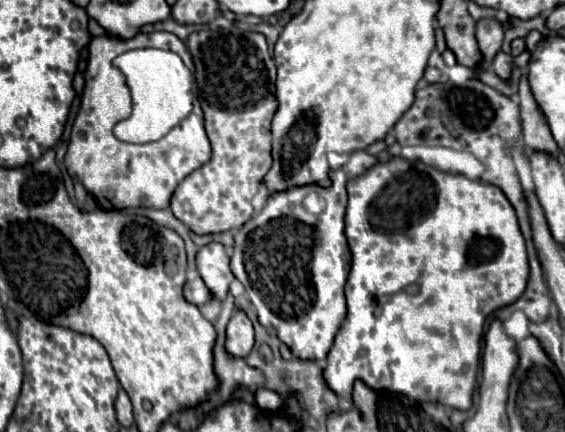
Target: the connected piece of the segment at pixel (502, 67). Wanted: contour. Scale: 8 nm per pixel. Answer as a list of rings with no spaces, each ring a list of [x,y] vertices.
[[[498,51],[494,61],[492,61],[492,69],[498,77],[502,79],[508,79],[510,77],[510,71],[512,71],[512,55],[504,53],[504,51]]]

